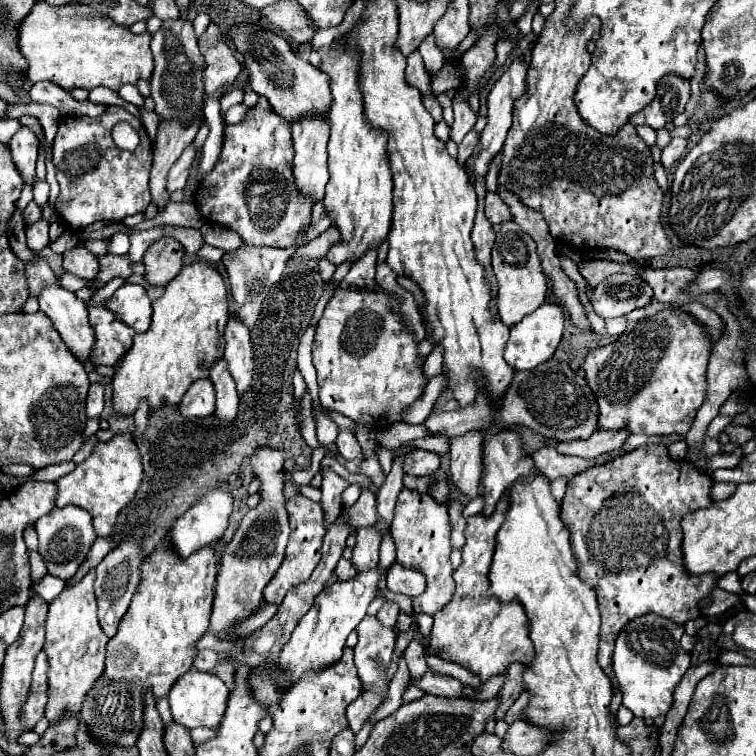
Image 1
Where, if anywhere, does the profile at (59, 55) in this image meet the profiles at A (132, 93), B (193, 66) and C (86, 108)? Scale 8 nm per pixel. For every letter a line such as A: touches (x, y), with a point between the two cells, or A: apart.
A: touches (125, 84)
B: touches (153, 58)
C: touches (53, 83)

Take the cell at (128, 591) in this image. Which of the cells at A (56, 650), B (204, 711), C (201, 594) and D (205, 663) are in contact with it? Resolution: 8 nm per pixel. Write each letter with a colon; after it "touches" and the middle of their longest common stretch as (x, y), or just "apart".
A: touches (97, 606)
B: apart
C: touches (131, 598)
D: apart

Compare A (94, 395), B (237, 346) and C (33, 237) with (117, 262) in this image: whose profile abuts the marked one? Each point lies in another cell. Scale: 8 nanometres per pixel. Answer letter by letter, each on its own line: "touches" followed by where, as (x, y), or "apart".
A: apart
B: apart
C: apart

